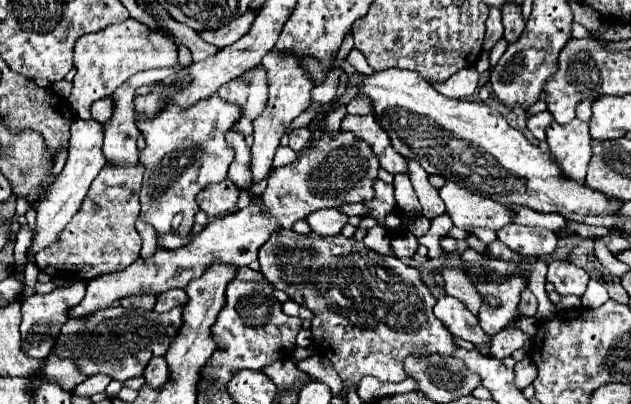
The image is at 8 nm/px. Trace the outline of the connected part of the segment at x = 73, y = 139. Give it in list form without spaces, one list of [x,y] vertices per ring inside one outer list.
[[[76,118],[70,128],[70,146],[68,146],[68,160],[62,170],[62,174],[54,180],[52,188],[34,202],[36,208],[36,230],[32,236],[32,242],[26,250],[26,262],[34,258],[40,250],[46,246],[52,246],[58,240],[58,234],[64,230],[64,226],[70,222],[70,218],[80,210],[82,200],[92,184],[92,180],[98,176],[98,172],[104,166],[104,154],[102,154],[102,124],[94,118],[82,120]]]

